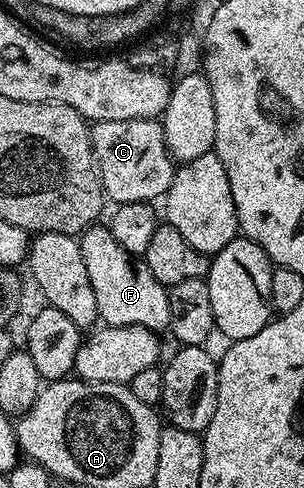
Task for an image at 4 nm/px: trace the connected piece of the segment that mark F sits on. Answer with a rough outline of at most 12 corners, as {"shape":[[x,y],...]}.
{"shape":[[105,224],[80,244],[106,325],[162,331],[167,286]]}

